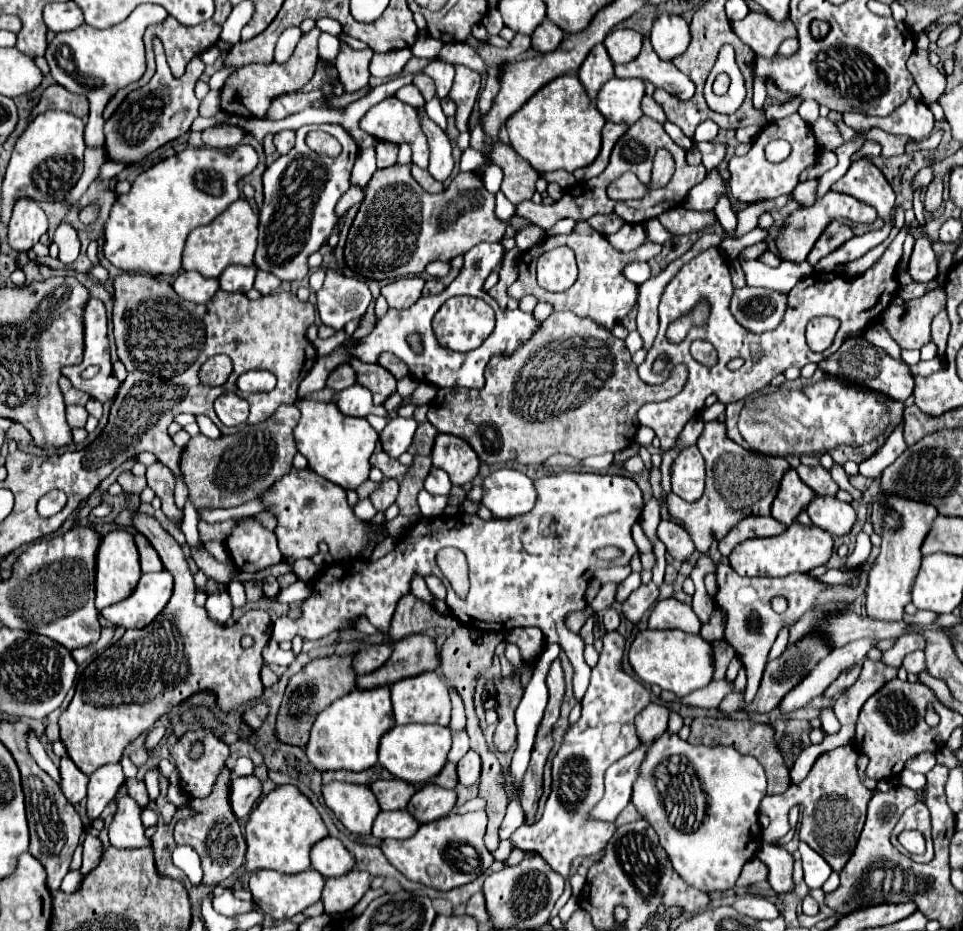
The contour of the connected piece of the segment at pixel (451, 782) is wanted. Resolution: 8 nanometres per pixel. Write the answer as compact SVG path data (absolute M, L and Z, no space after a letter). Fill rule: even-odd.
M447 762L445 768L441 770L441 774L437 774L437 778L433 778L431 782L445 786L445 788L455 788L457 786L457 764Z

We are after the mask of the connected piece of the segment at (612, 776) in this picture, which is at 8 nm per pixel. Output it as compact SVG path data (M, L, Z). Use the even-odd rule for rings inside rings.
M653 742L639 744L633 754L627 754L625 758L617 760L609 770L605 772L605 796L603 800L593 808L595 820L609 820L613 822L623 808L631 802L633 794L633 782L637 780L637 770L641 770L641 762L645 760L645 754Z

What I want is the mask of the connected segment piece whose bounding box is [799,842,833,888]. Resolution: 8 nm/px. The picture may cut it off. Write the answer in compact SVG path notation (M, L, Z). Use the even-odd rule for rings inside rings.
M805 842L799 844L799 852L803 860L803 870L805 870L805 884L809 888L821 888L829 878L829 874L833 872L831 866L817 852L813 852Z

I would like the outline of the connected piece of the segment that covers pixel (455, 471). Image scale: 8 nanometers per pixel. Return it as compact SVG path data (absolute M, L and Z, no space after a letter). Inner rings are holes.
M439 434L433 446L433 466L449 474L453 486L463 486L471 482L479 472L479 458L475 450L461 438Z

